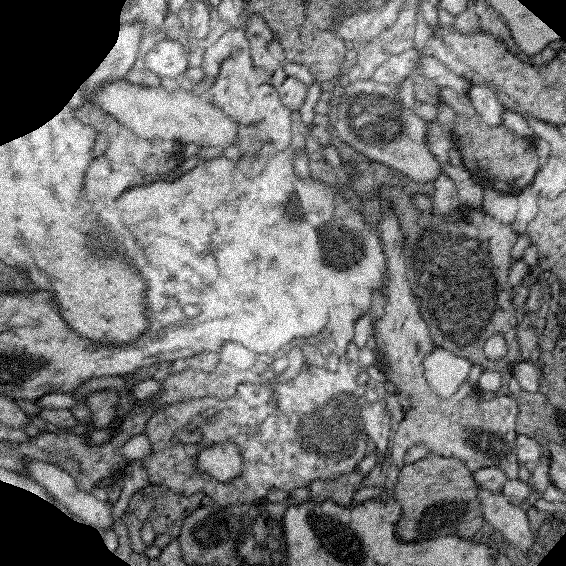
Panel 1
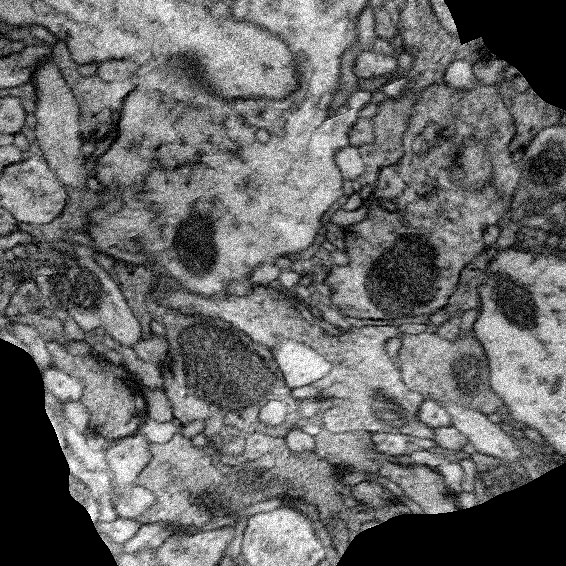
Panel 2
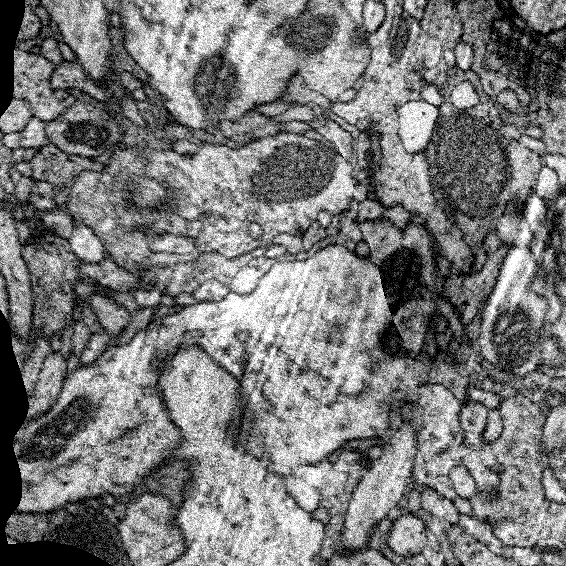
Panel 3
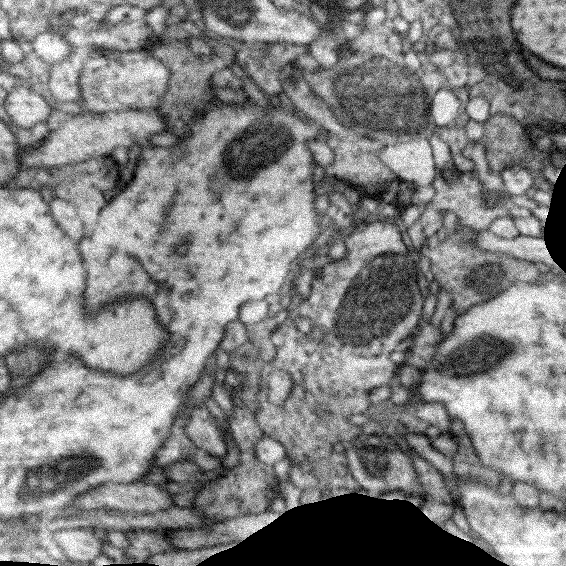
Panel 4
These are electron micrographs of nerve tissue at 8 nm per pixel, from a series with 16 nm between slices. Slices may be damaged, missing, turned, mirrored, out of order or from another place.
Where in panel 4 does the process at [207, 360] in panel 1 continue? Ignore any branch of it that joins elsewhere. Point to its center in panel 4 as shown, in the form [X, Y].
[235, 333]

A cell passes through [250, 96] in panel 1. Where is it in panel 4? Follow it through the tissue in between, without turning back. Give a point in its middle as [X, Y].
[128, 81]

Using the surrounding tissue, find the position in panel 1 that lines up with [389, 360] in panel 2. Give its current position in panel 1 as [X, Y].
[431, 449]

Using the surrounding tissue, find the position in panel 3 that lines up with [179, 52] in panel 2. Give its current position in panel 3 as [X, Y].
[244, 452]

